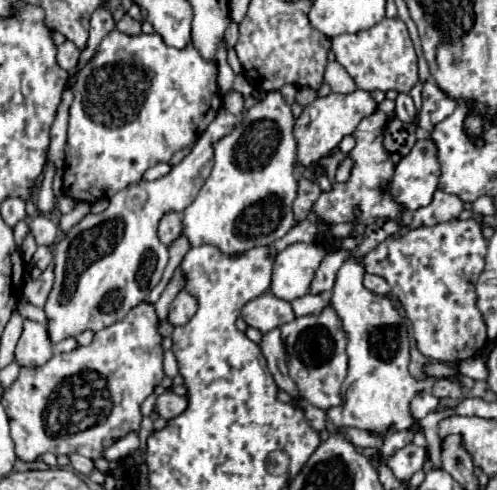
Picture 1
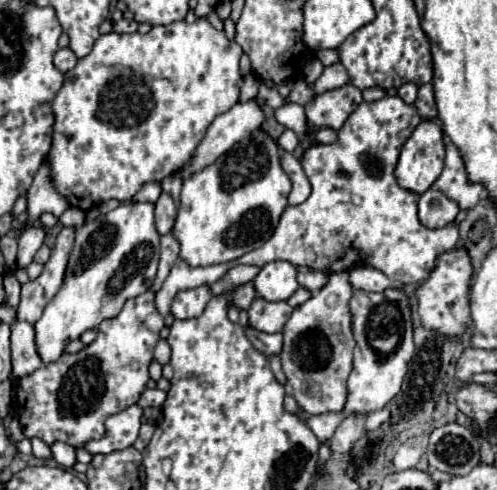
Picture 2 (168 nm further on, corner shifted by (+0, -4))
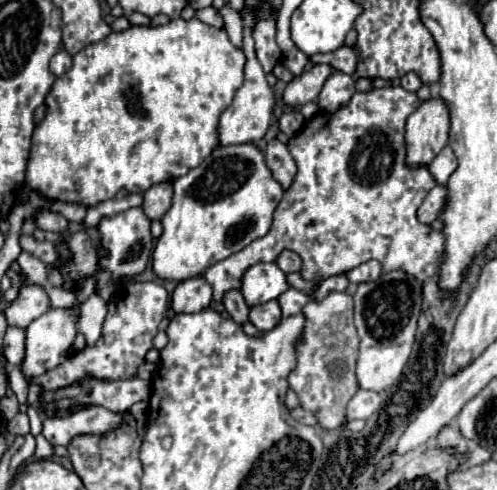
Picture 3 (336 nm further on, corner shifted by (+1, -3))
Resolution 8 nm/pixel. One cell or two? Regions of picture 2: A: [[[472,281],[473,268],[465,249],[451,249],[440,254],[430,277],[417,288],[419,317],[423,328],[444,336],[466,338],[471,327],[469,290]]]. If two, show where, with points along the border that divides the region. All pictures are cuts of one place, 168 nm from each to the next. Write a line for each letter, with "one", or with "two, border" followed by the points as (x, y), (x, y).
A: one

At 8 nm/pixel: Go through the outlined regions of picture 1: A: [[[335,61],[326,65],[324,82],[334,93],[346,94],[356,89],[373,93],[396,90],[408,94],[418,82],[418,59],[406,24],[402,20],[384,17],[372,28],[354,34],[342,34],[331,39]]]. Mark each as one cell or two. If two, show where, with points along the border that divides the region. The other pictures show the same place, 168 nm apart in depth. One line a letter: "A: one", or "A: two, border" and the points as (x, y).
A: two, border (335, 61), (345, 69), (357, 88)

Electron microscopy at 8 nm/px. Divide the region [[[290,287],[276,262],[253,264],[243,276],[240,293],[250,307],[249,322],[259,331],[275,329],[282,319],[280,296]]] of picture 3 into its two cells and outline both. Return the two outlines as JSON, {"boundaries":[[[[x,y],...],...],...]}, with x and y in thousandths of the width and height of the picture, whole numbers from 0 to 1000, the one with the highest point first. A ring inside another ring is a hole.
{"boundaries":[[[[521,535],[495,553],[483,598],[505,629],[549,610],[559,612],[581,586],[575,559],[555,535]]],[[[545,612],[525,622],[509,622],[501,637],[501,657],[521,676],[535,678],[553,671],[567,651],[563,612]]]]}

